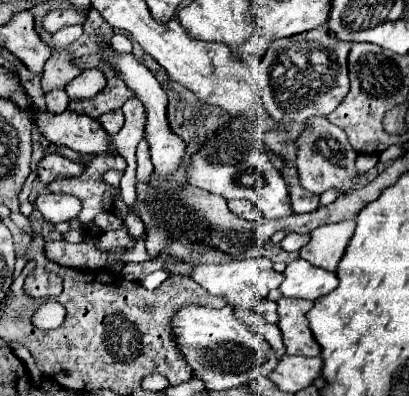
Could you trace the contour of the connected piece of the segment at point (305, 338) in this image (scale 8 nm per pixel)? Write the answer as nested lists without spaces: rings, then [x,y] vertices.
[[[280,298],[278,302],[278,316],[280,316],[280,330],[284,334],[284,346],[288,354],[302,354],[302,356],[320,356],[322,348],[312,338],[312,330],[306,320],[306,312],[314,306],[312,300],[298,300],[298,298]]]

